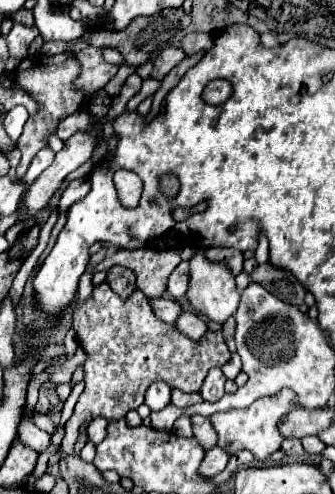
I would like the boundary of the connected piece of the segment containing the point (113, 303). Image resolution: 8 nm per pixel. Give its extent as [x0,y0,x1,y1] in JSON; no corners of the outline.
[48,282,231,467]

